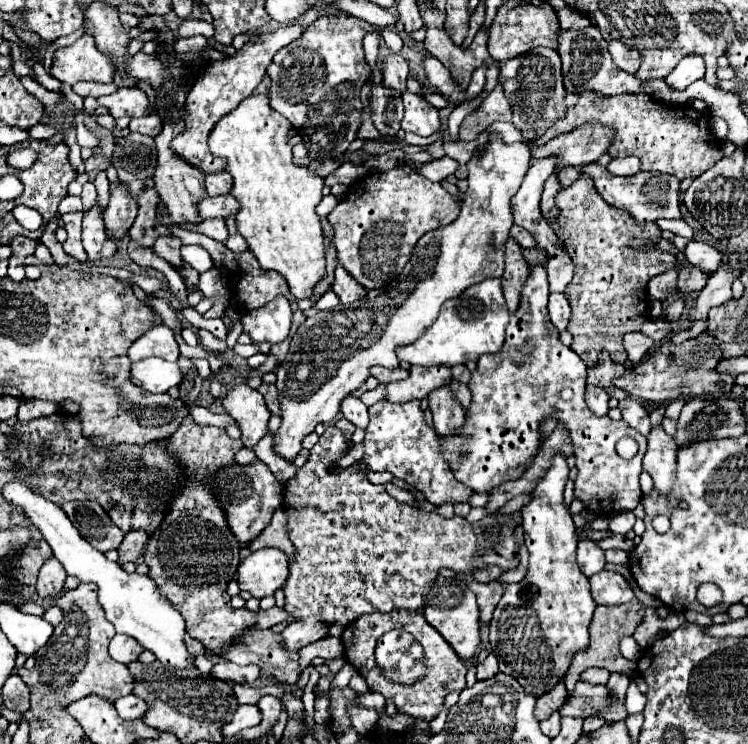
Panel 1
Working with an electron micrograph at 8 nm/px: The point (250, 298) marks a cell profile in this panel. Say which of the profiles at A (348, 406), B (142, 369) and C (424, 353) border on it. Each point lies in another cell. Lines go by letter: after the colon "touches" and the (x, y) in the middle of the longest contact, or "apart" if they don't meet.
A: apart
B: apart
C: apart

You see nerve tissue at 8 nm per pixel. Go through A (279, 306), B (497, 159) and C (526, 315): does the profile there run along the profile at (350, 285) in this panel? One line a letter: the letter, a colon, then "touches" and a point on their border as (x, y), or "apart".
A: apart
B: touches (356, 300)
C: apart

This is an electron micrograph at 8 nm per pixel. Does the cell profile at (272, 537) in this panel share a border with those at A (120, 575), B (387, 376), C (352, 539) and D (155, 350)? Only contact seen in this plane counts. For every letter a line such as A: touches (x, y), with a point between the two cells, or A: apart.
A: apart
B: apart
C: touches (288, 532)
D: apart

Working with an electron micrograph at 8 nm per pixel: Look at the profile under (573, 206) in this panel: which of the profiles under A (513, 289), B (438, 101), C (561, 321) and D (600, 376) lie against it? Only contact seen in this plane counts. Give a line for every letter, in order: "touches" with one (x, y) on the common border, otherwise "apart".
A: apart
B: apart
C: touches (570, 309)
D: touches (609, 356)

